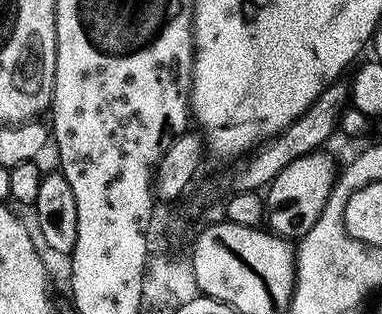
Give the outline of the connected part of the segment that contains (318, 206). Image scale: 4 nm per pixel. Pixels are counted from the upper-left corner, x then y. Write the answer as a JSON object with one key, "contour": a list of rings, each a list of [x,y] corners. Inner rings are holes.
{"contour":[[[317,150],[290,162],[278,174],[266,192],[266,224],[276,235],[285,238],[303,238],[318,222],[322,210],[336,184],[338,164],[327,156],[327,151]]]}

